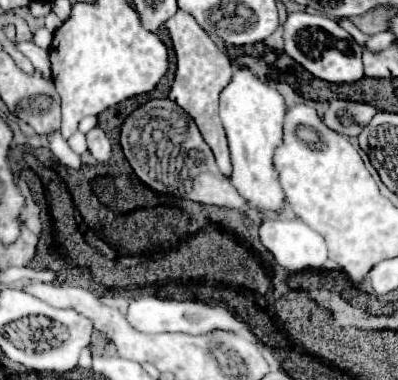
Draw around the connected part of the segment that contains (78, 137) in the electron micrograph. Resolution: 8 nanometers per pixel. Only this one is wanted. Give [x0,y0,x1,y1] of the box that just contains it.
[69,132,87,154]

